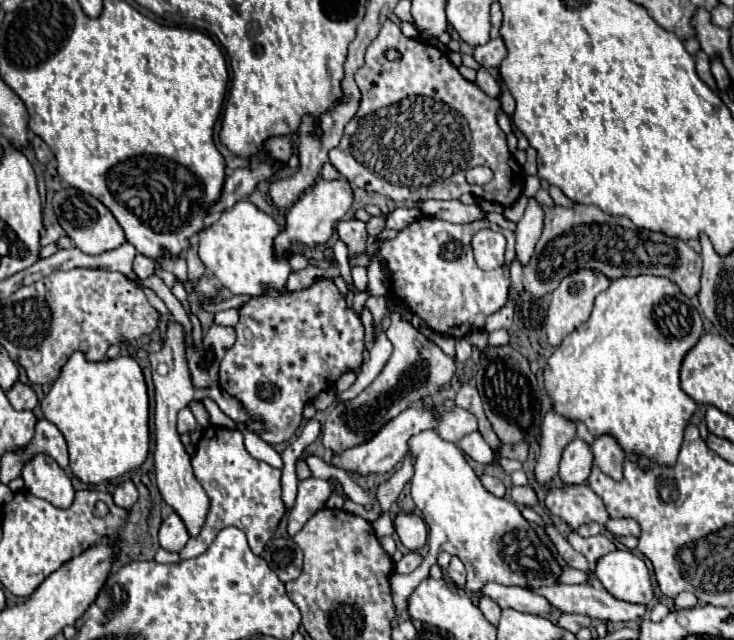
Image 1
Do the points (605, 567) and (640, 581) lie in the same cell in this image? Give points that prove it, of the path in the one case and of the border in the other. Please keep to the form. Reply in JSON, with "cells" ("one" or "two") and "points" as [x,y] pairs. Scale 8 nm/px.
{"cells":"one","points":[[623,577]]}

